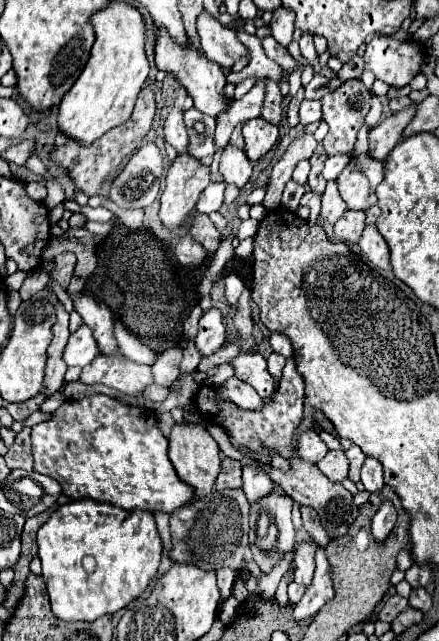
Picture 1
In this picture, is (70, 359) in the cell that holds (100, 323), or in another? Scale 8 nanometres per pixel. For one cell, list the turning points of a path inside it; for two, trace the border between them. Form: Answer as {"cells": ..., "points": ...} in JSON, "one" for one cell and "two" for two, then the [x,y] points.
{"cells":"two","points":[[84,325],[88,325],[93,330],[93,337],[95,338],[97,345],[99,346],[100,353]]}

